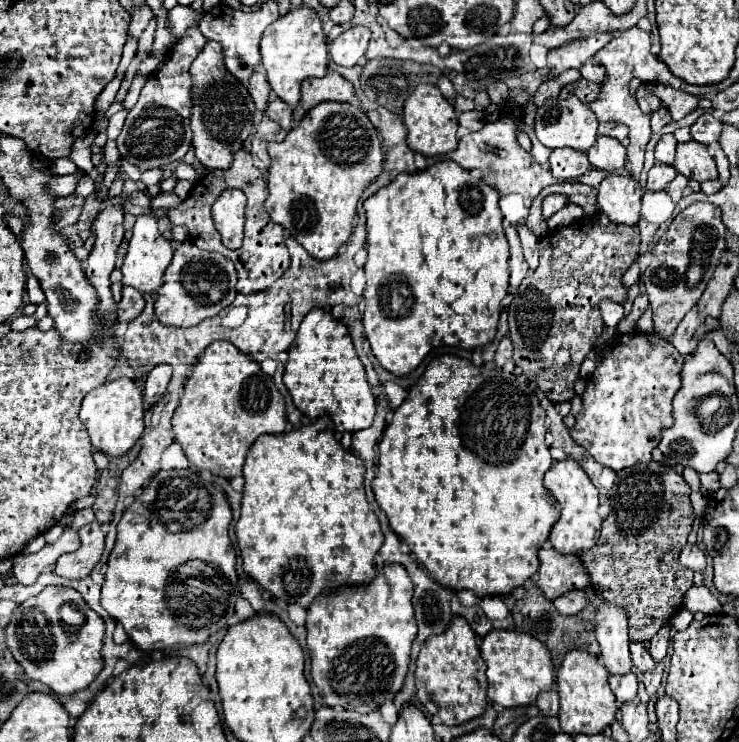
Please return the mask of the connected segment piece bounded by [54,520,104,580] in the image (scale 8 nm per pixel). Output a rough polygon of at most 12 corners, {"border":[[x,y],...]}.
{"border":[[100,522],[78,530],[78,550],[58,558],[54,574],[86,578],[104,552]]}

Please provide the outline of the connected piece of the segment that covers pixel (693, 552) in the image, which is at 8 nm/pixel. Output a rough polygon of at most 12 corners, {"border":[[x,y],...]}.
{"border":[[698,546],[680,552],[680,564],[692,572],[706,570],[706,556]]}

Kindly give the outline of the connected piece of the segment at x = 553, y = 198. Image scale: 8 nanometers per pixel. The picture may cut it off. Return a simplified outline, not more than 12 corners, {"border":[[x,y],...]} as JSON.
{"border":[[550,194],[542,202],[542,218],[554,216],[568,204],[566,196]]}

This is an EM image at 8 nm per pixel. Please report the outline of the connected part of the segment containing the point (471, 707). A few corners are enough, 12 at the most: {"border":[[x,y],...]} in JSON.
{"border":[[462,616],[422,644],[418,700],[446,726],[486,710],[476,634]]}

